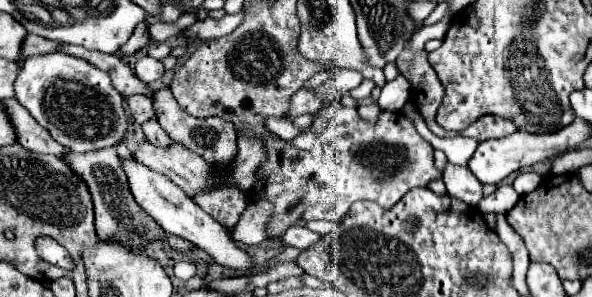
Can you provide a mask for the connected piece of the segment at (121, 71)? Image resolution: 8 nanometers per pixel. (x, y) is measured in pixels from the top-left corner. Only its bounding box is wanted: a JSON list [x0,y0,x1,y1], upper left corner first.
[62,44,152,96]

